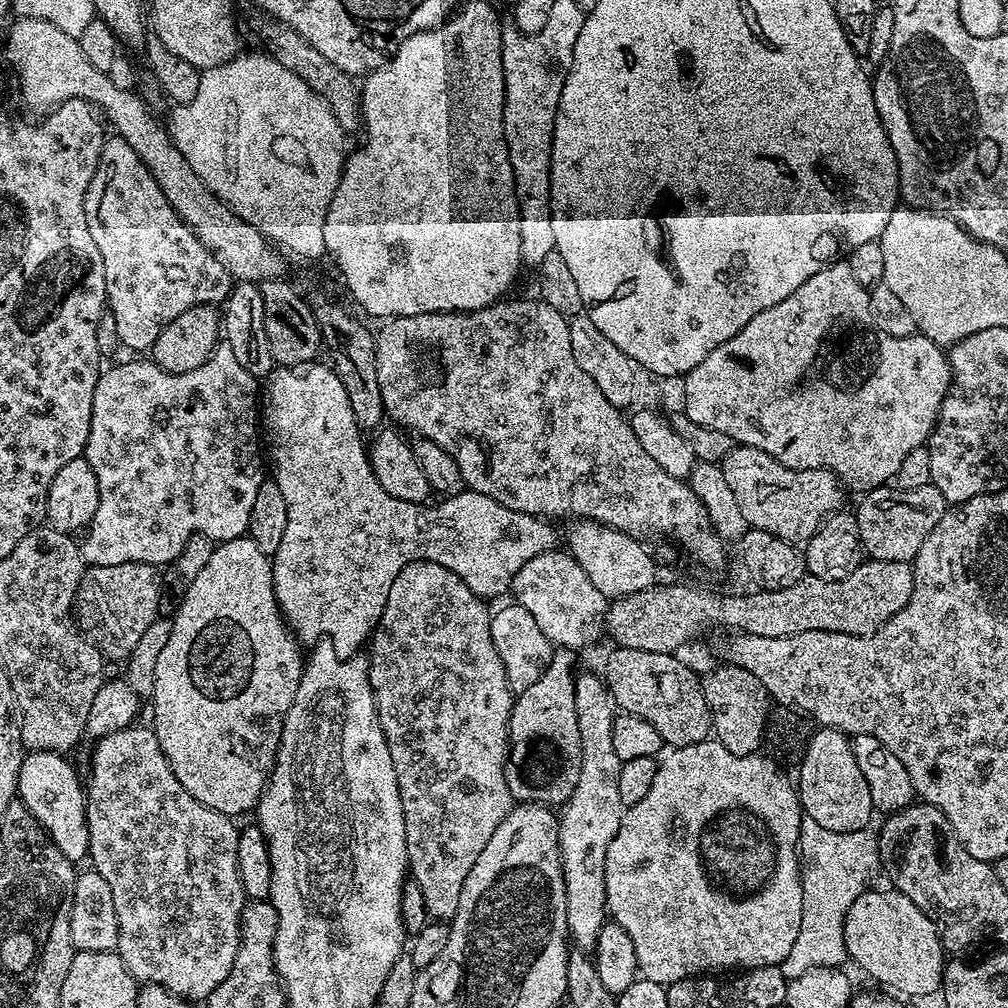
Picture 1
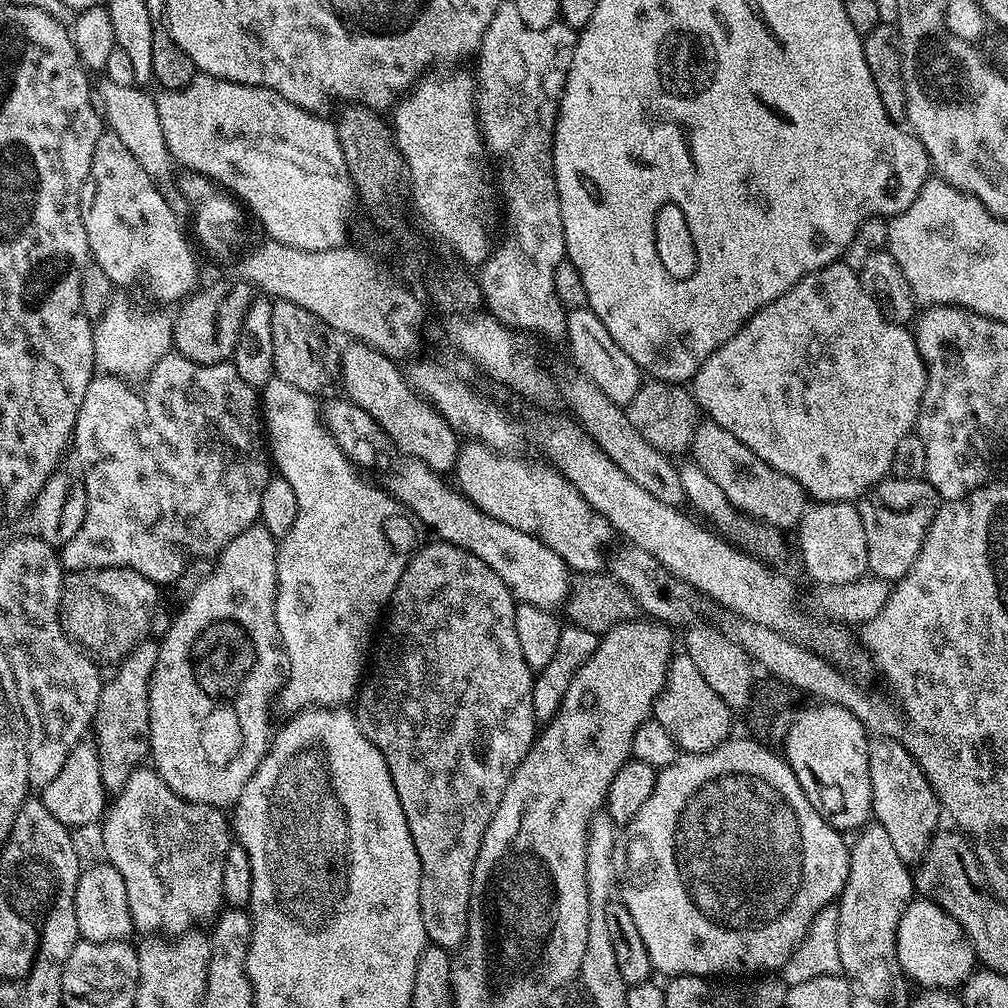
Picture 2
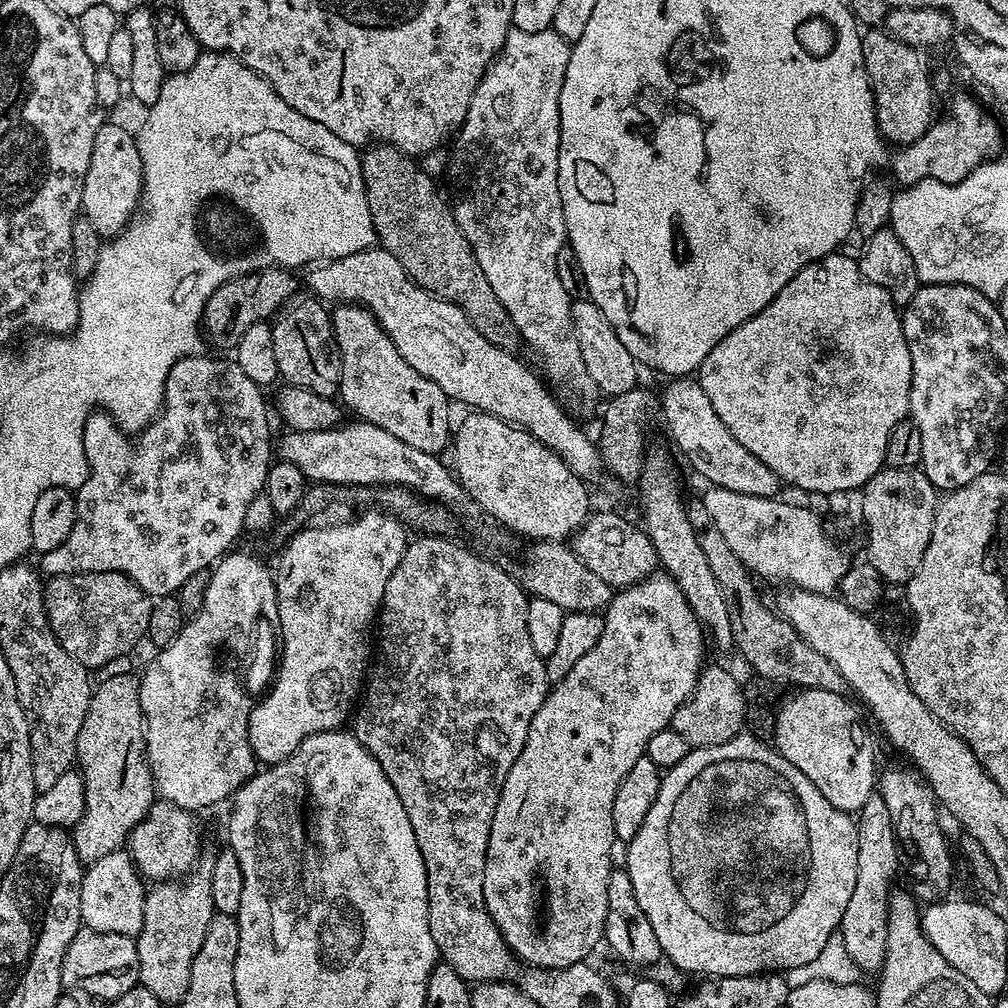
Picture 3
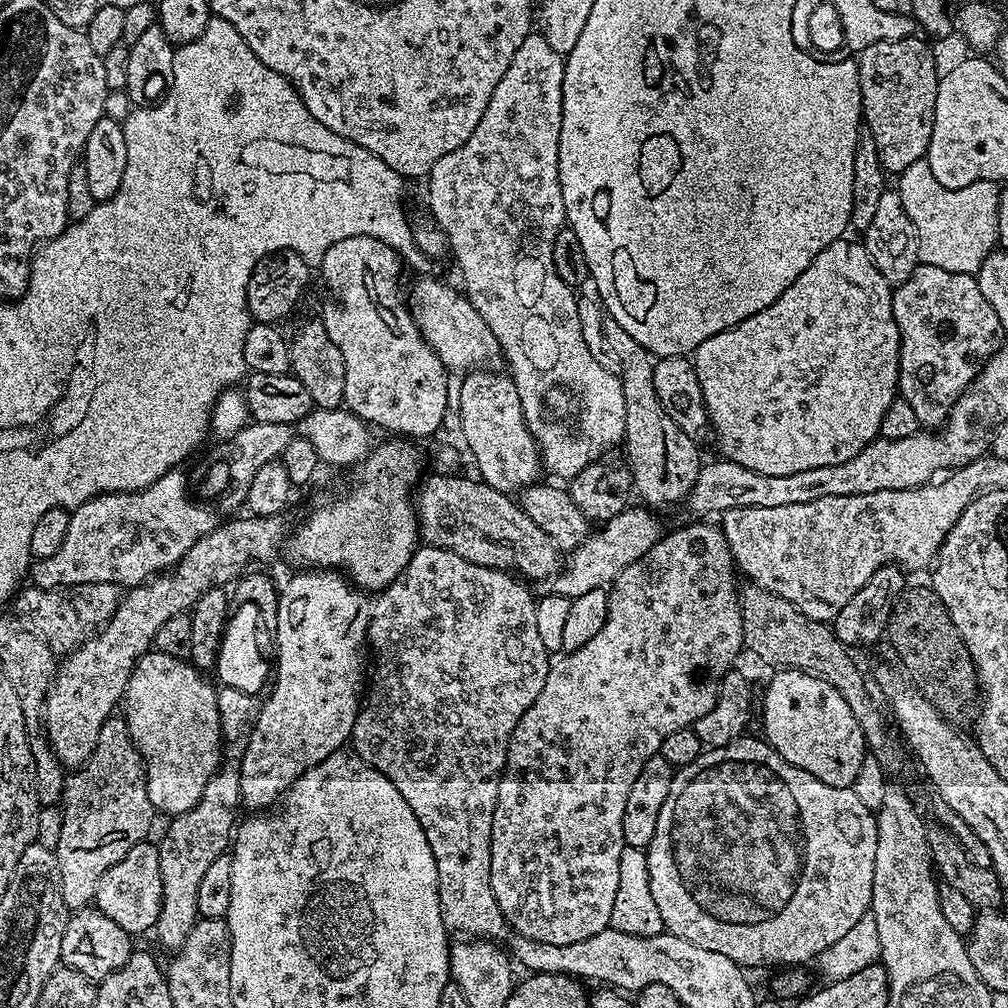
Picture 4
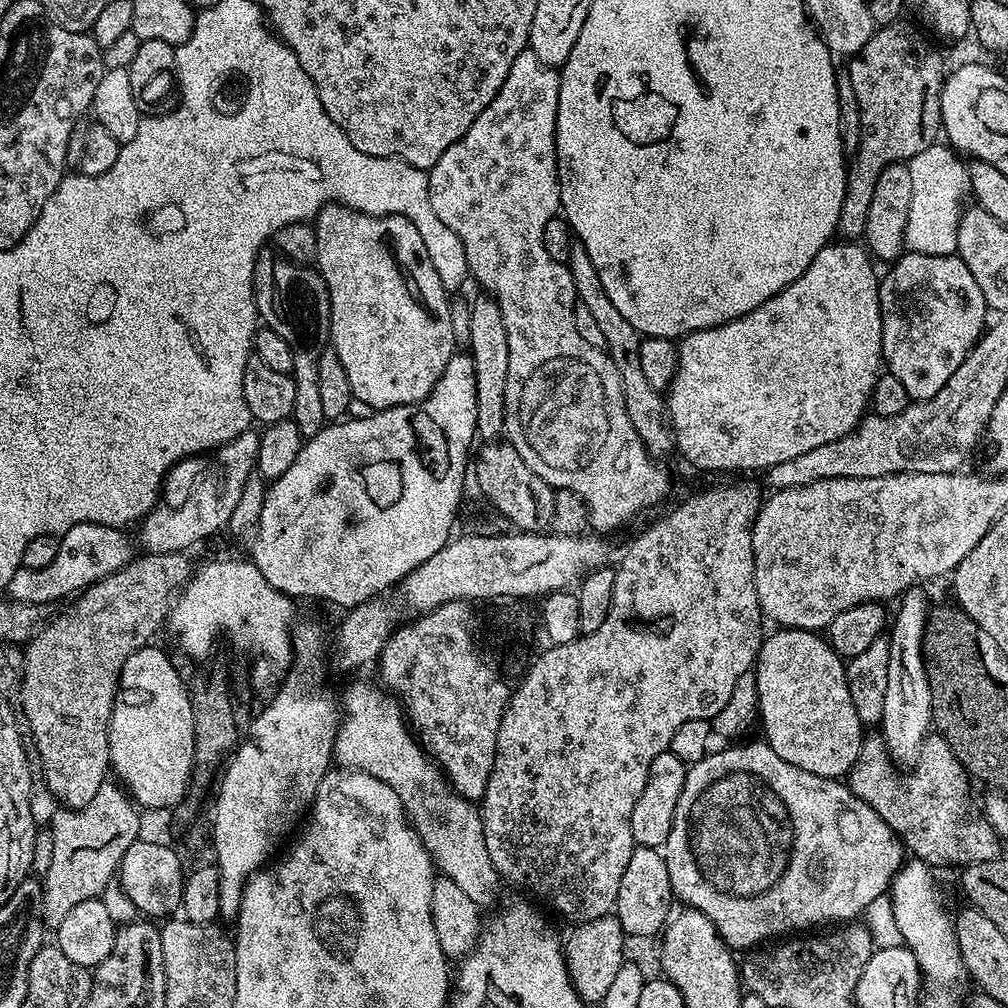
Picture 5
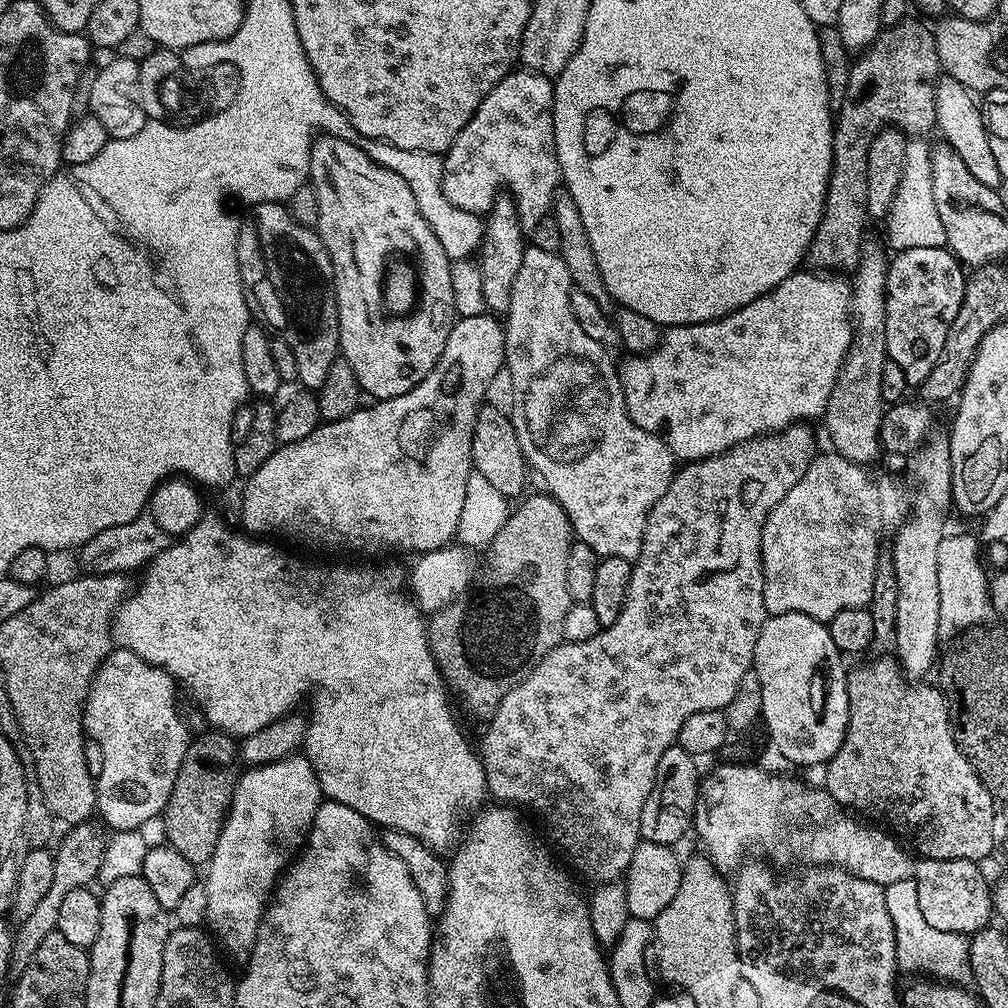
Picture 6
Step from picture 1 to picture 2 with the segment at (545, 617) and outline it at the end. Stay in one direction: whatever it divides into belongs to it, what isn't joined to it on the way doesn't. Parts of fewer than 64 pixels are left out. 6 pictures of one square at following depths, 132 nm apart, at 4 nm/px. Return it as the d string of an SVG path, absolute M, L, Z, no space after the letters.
M411 458L403 462L400 469L397 467L391 473L393 476L386 488L399 504L407 506L425 529L433 528L443 543L458 546L486 562L486 566L506 582L519 603L556 610L559 604L561 607L567 601L570 569L550 546L538 542L538 538L530 534L522 534L522 530L514 530L514 526L506 526L506 522L498 522L498 518L490 518L490 514L474 506L463 492L451 483L448 485L441 473L430 470L430 466Z

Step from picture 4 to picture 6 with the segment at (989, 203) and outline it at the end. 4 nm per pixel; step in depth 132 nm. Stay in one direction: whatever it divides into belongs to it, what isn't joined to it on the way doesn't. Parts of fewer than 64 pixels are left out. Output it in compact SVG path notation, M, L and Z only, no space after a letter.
M924 138L909 139L906 146L906 170L898 186L898 194L892 203L892 210L886 217L888 223L887 247L893 253L914 250L914 246L945 247L948 243L942 218L934 207L934 186L932 185L932 149Z

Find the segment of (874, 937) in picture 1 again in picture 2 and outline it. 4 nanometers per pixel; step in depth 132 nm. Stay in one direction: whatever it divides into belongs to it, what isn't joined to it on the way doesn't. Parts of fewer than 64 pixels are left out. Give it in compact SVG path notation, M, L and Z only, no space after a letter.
M913 899L902 914L896 936L897 960L903 975L921 989L943 988L956 990L977 967L976 952L967 934L950 914L946 914L932 900Z

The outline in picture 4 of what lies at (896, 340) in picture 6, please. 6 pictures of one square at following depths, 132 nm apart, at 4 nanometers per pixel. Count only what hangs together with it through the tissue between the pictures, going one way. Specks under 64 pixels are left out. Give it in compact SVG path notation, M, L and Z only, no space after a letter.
M917 264L914 274L910 274L906 282L895 285L892 309L900 335L899 395L910 402L921 429L939 429L952 413L958 398L972 385L984 363L1000 349L1000 335L1005 335L1006 329L998 322L998 314L994 314L994 309L990 302L986 302L982 290L978 290L978 282L973 273L941 270L939 266L929 264Z

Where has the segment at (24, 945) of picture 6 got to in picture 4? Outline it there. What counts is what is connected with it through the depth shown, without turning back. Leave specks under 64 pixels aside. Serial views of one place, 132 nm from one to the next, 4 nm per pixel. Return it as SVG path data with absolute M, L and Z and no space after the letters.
M113 714L98 733L98 742L84 764L64 781L62 835L54 849L62 898L69 910L87 908L96 899L102 874L126 858L130 846L141 843L157 810L150 802L144 760L130 738L123 715Z

